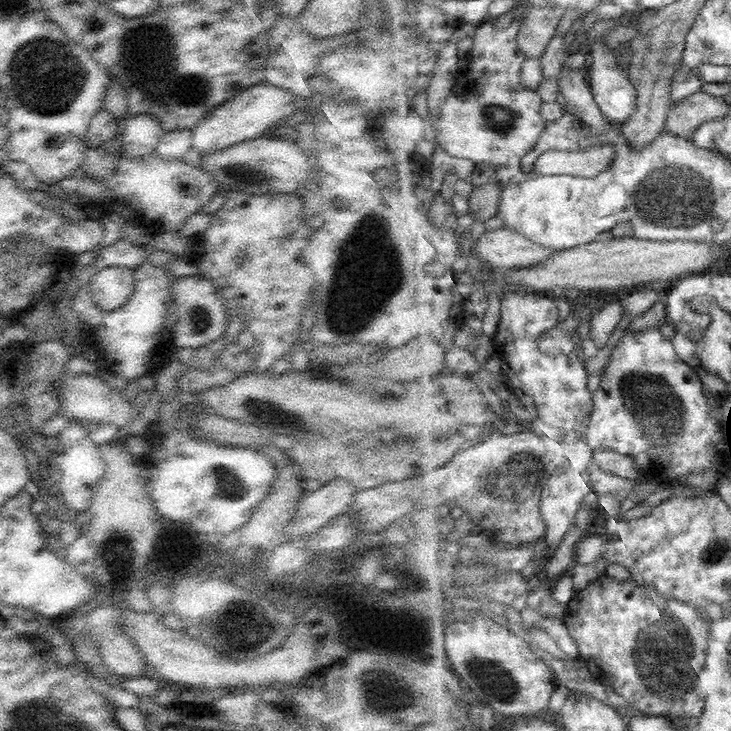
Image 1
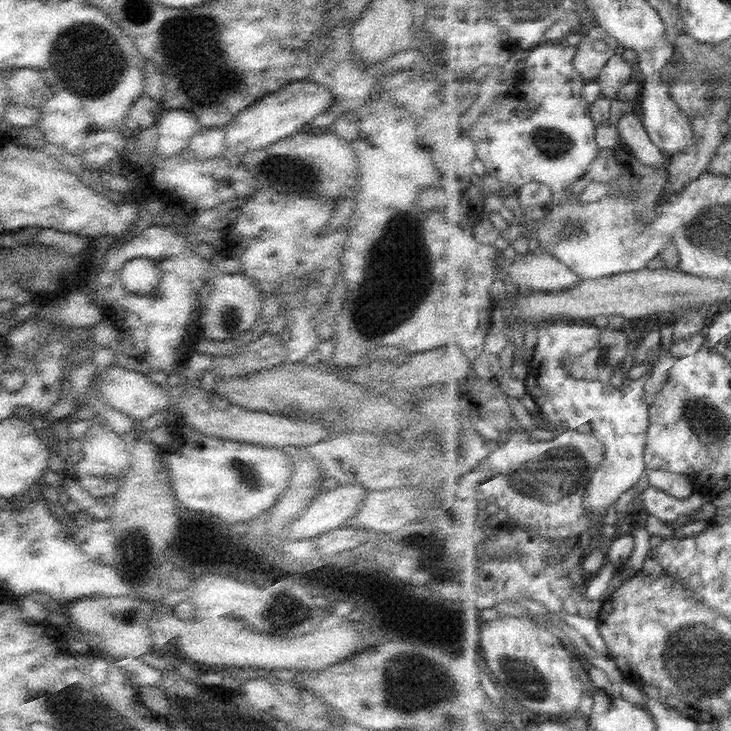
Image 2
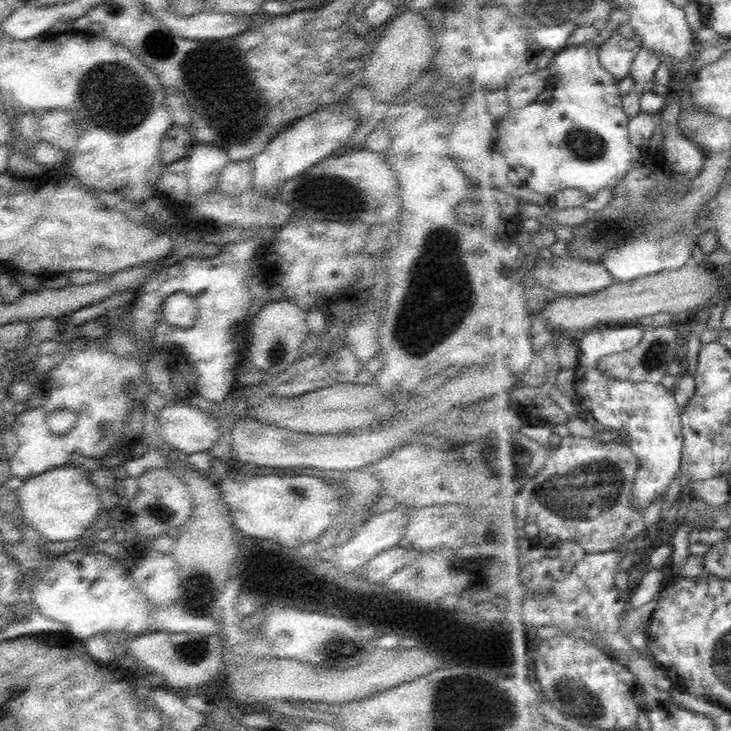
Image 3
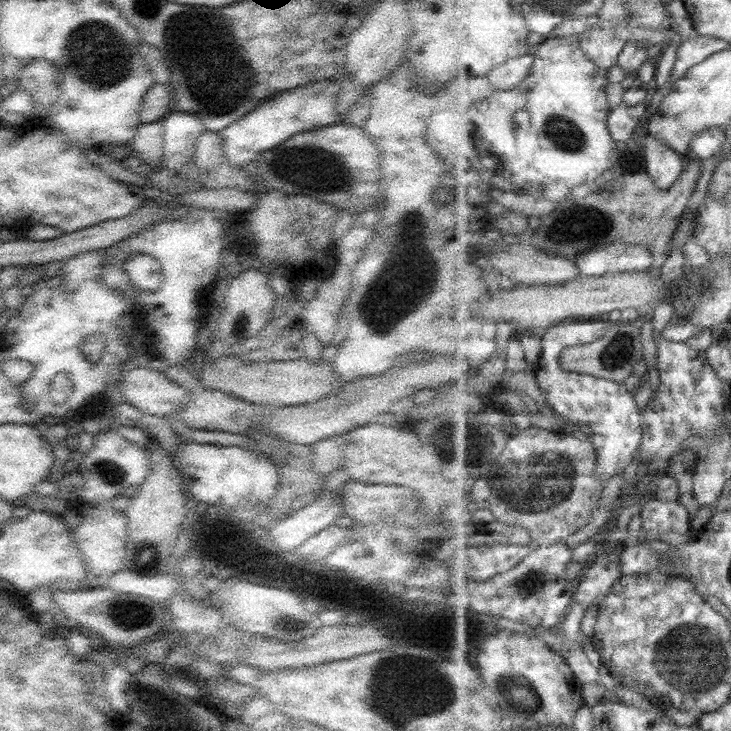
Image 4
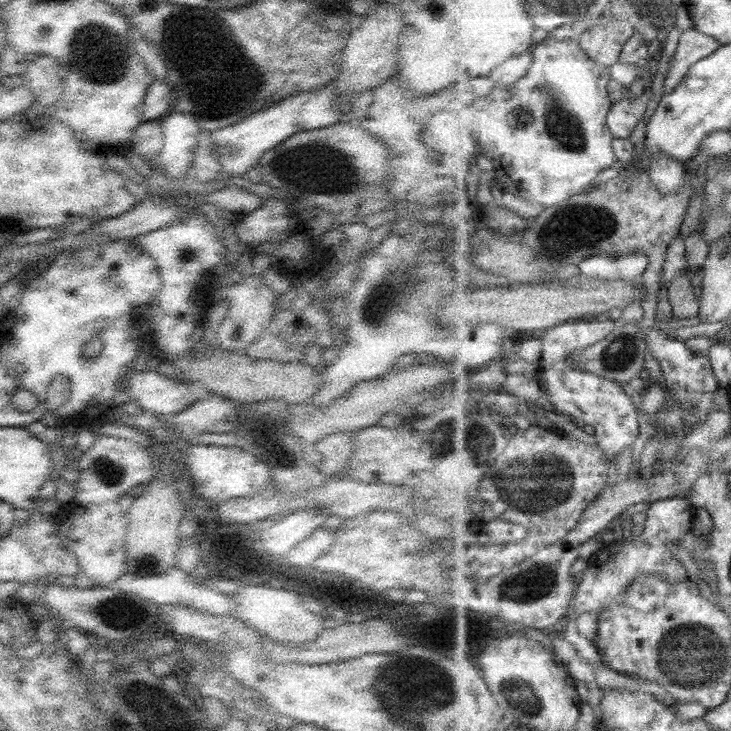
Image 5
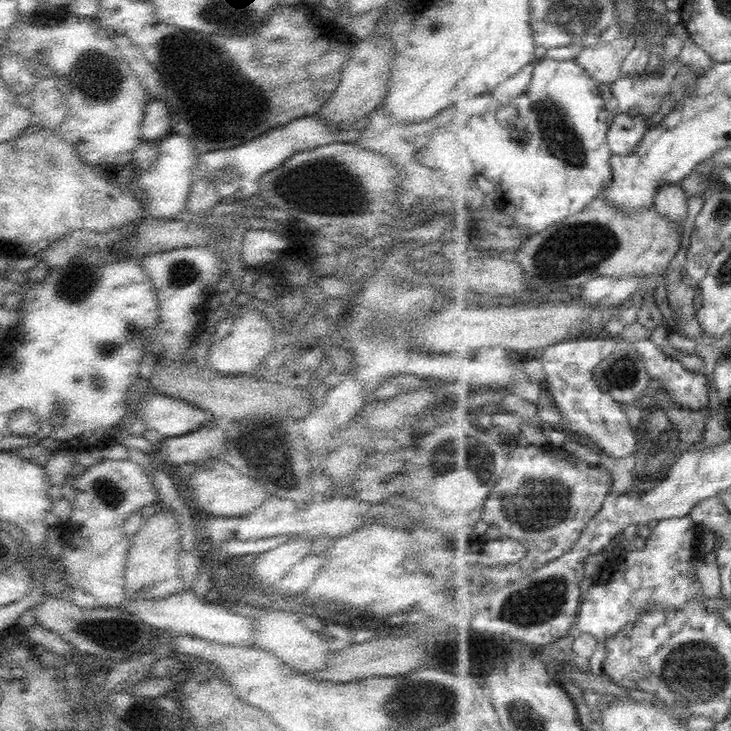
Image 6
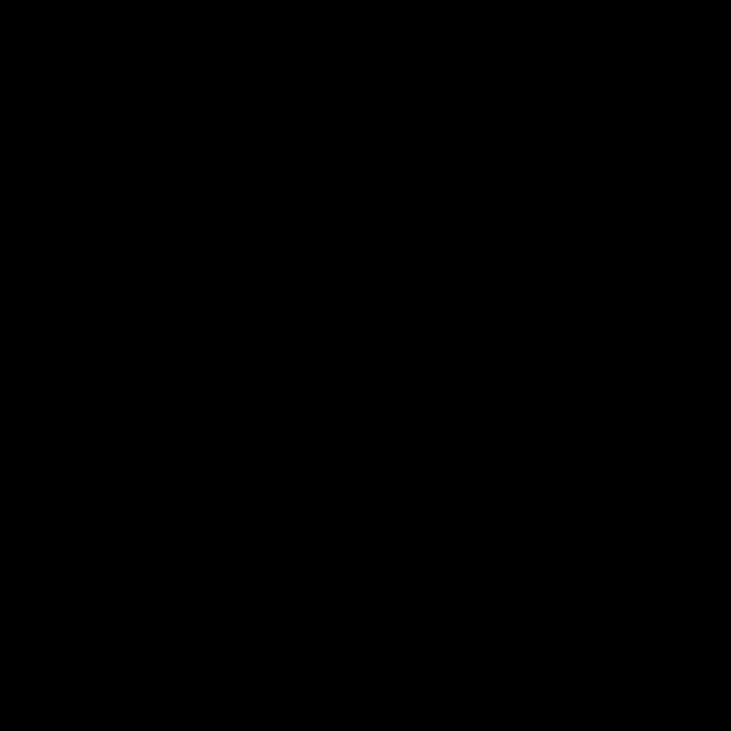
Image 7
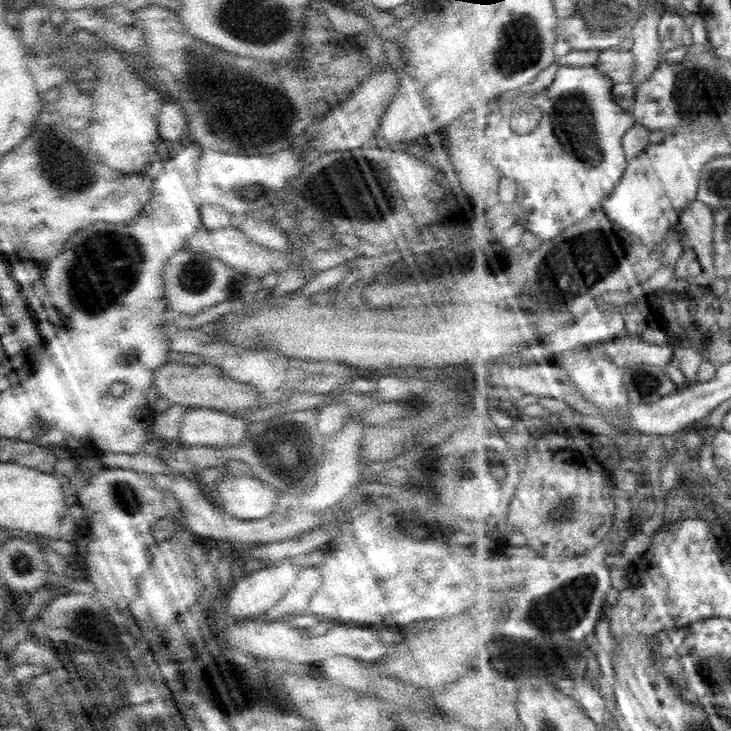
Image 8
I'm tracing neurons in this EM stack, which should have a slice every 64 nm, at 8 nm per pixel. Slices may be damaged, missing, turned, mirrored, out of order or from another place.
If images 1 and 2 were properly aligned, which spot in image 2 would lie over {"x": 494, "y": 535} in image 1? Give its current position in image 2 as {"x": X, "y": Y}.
{"x": 532, "y": 530}

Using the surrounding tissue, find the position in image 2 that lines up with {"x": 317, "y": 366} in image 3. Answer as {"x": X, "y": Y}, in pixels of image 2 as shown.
{"x": 270, "y": 343}

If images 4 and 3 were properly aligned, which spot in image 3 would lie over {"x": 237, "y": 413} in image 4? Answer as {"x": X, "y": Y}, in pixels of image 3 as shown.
{"x": 280, "y": 445}

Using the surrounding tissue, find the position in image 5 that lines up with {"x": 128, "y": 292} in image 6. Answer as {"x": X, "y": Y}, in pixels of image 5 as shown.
{"x": 128, "y": 270}

